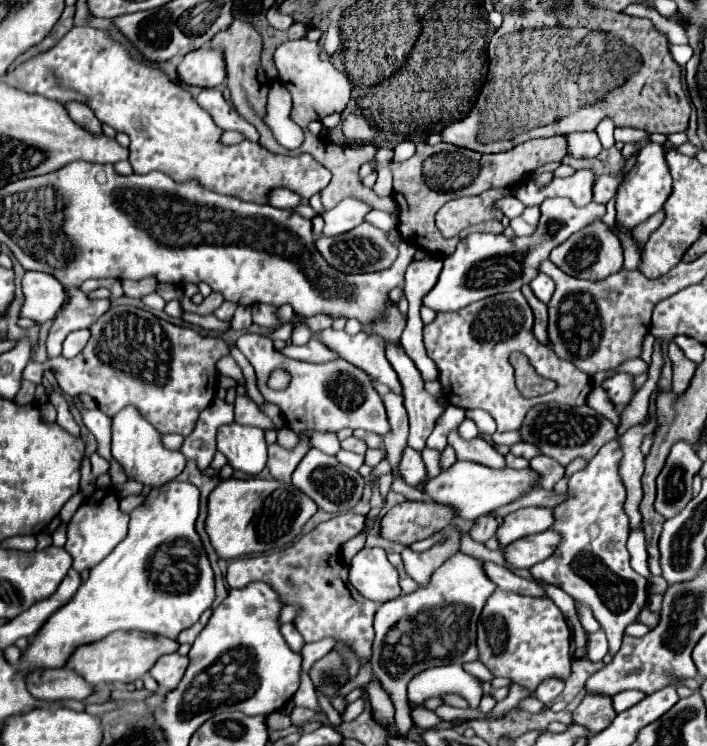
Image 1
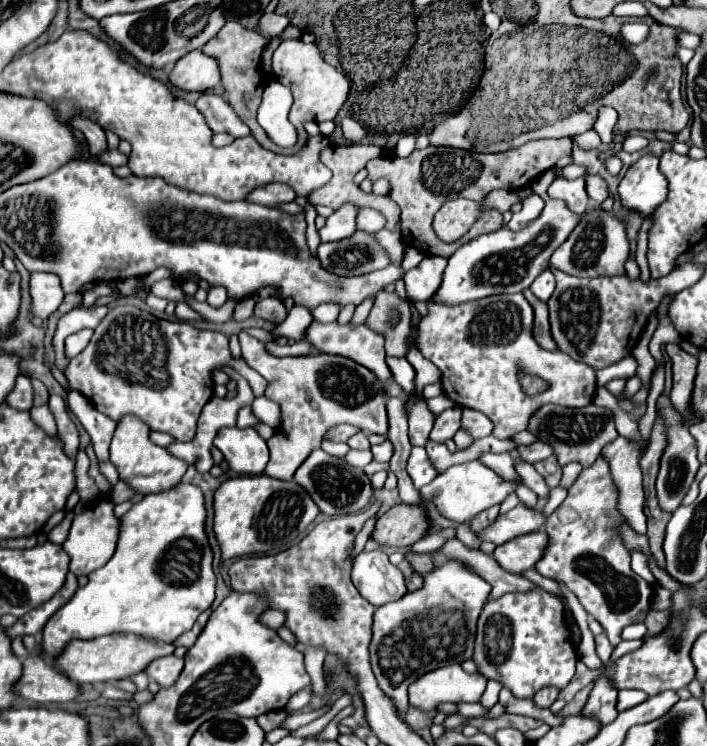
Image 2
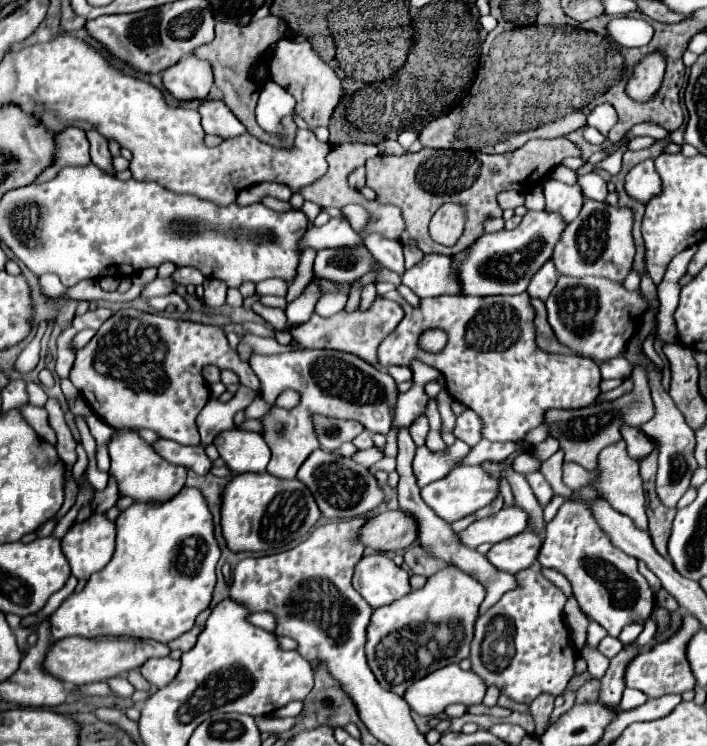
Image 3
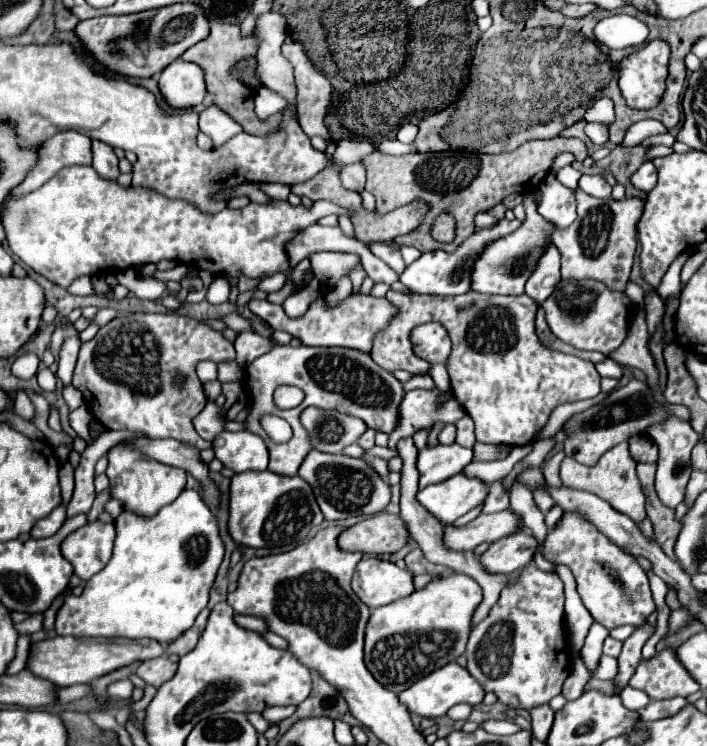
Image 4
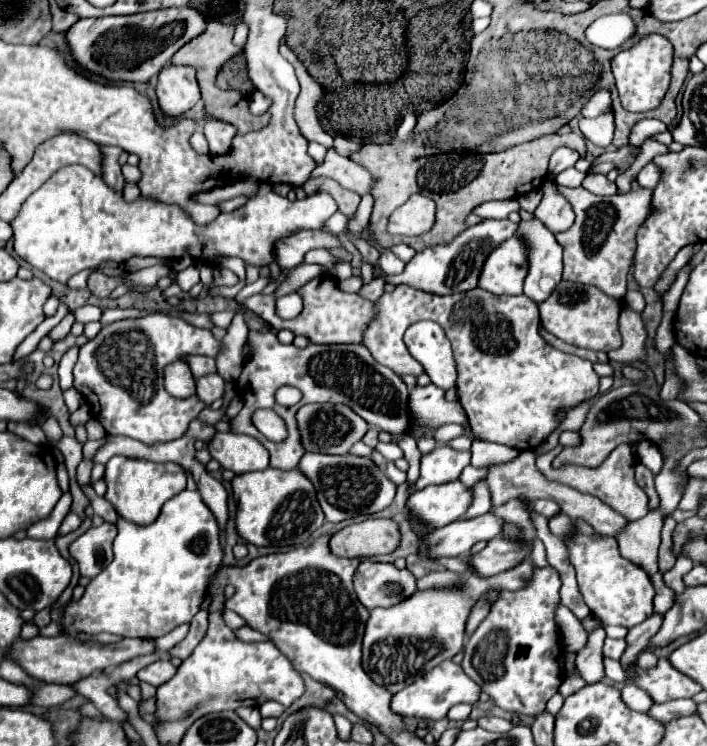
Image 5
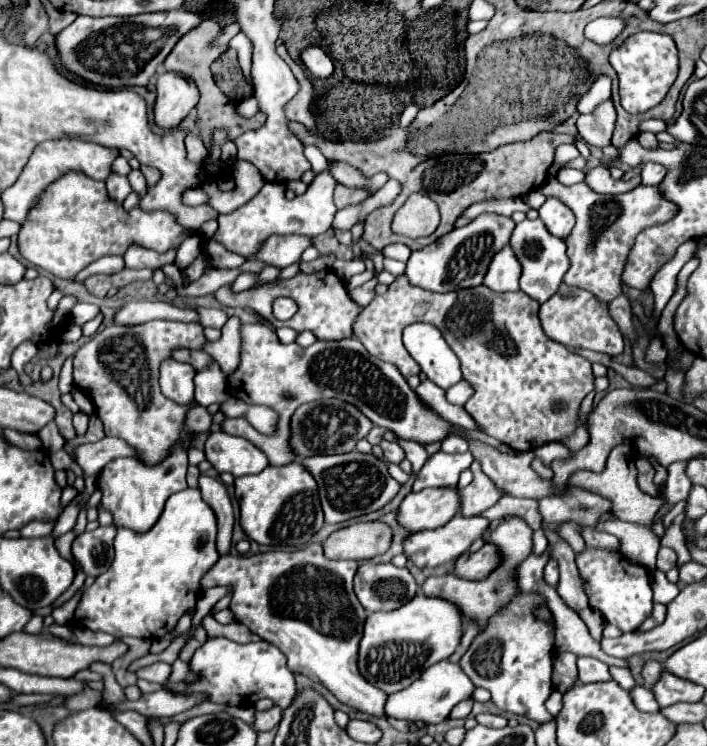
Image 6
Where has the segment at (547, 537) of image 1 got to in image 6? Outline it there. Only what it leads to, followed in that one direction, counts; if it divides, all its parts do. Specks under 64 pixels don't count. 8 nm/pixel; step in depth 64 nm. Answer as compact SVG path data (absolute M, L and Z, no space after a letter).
M484 544L478 552L466 552L460 560L454 560L450 566L450 574L466 578L466 580L482 580L486 578L492 568L500 562L500 556L492 544Z

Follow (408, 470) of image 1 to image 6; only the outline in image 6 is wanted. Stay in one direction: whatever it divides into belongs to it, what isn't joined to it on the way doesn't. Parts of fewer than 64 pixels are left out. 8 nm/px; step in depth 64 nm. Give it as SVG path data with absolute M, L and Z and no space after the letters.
M438 452L430 456L430 460L416 474L414 490L422 488L456 488L460 472L468 470L474 462L470 452L464 454L446 454Z

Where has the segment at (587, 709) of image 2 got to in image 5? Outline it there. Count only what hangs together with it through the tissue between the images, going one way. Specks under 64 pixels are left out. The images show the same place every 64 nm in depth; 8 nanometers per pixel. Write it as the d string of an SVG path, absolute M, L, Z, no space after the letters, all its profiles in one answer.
M652 614L650 618L646 618L642 624L638 624L638 626L634 626L632 630L628 630L628 636L626 636L626 642L628 642L628 650L624 652L624 656L622 656L622 664L624 664L624 668L628 668L634 660L636 660L636 656L638 656L638 652L648 644L648 640L650 640L650 636L654 634L654 632L658 632L658 628L660 628L660 624L662 624L662 614Z

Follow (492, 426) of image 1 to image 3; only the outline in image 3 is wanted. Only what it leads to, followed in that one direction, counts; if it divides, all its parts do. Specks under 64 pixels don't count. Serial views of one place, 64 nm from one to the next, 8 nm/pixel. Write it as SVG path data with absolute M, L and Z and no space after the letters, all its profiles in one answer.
M466 410L466 412L456 420L454 436L456 436L458 440L464 440L468 446L476 446L476 444L482 440L480 428L482 428L480 418L478 418L472 410Z

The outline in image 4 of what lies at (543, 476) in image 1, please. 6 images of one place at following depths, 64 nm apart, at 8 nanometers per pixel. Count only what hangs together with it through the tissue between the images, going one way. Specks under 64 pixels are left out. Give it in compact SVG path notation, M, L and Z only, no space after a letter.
M558 452L556 456L552 456L552 458L544 464L544 468L542 468L544 478L546 478L546 482L548 482L550 486L562 486L562 484L560 484L560 478L558 478L560 462L562 462L562 452Z

